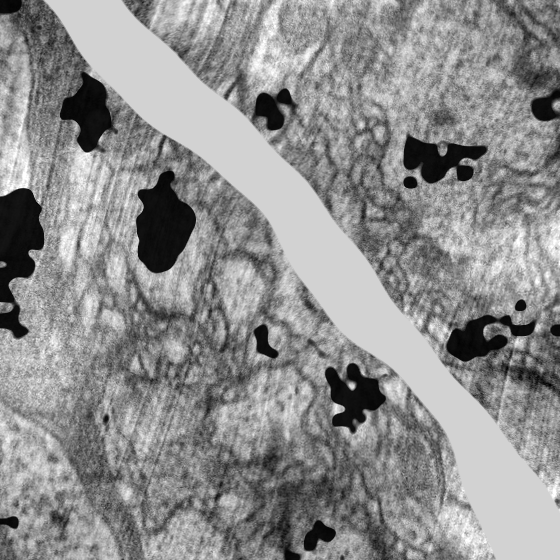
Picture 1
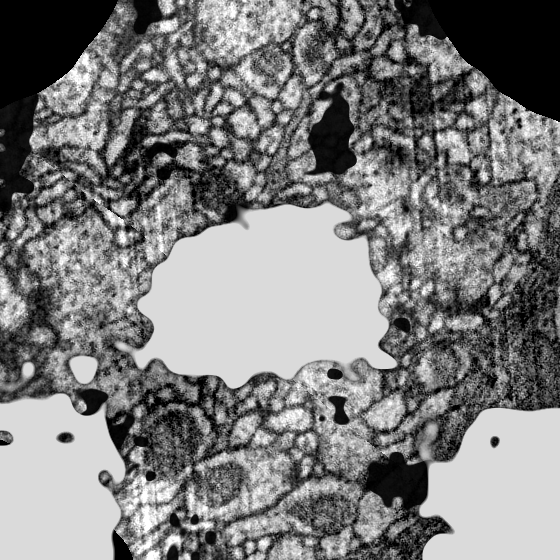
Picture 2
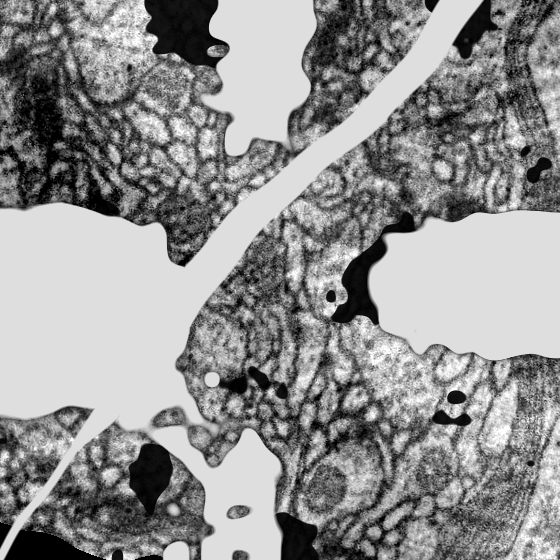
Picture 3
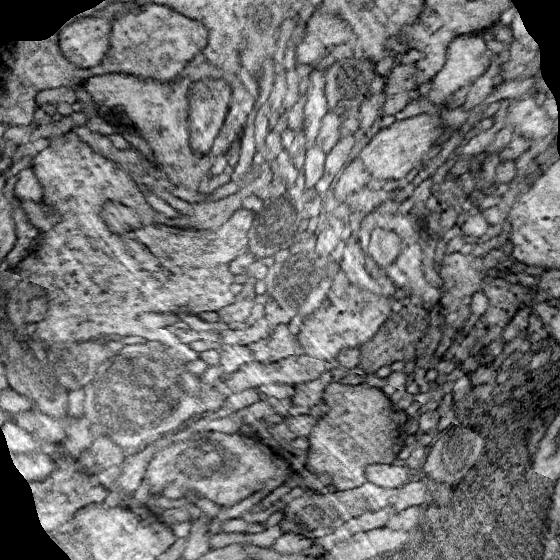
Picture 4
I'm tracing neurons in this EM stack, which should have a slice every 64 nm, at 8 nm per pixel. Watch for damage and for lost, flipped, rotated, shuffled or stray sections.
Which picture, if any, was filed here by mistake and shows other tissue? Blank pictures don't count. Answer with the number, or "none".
none

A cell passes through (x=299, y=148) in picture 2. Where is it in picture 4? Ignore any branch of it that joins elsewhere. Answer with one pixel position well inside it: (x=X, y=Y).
(x=353, y=177)

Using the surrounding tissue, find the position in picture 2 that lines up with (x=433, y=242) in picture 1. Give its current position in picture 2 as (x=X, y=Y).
(x=198, y=204)

